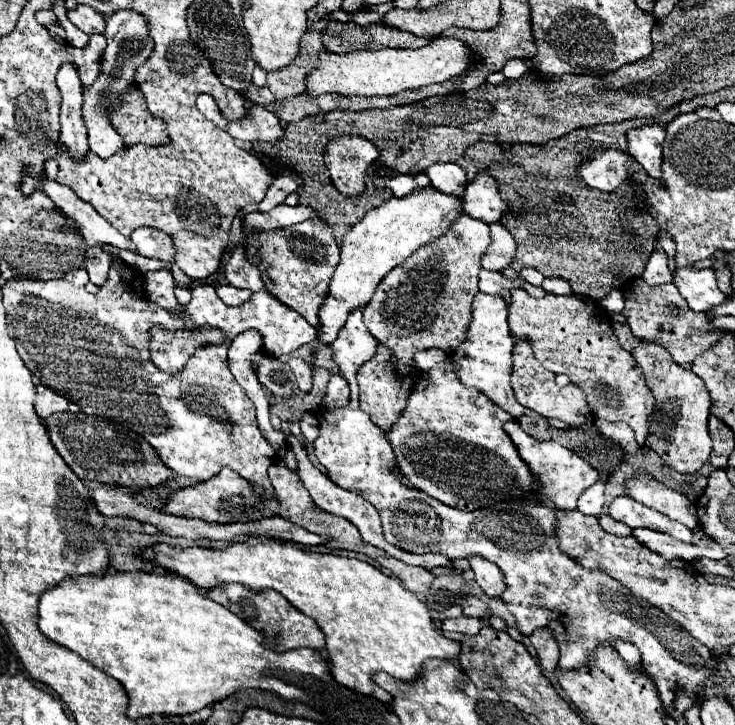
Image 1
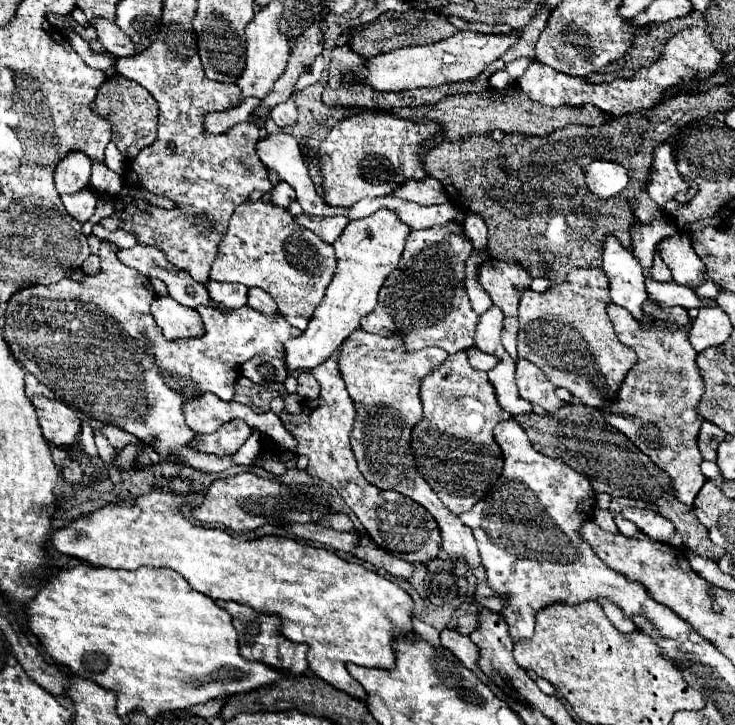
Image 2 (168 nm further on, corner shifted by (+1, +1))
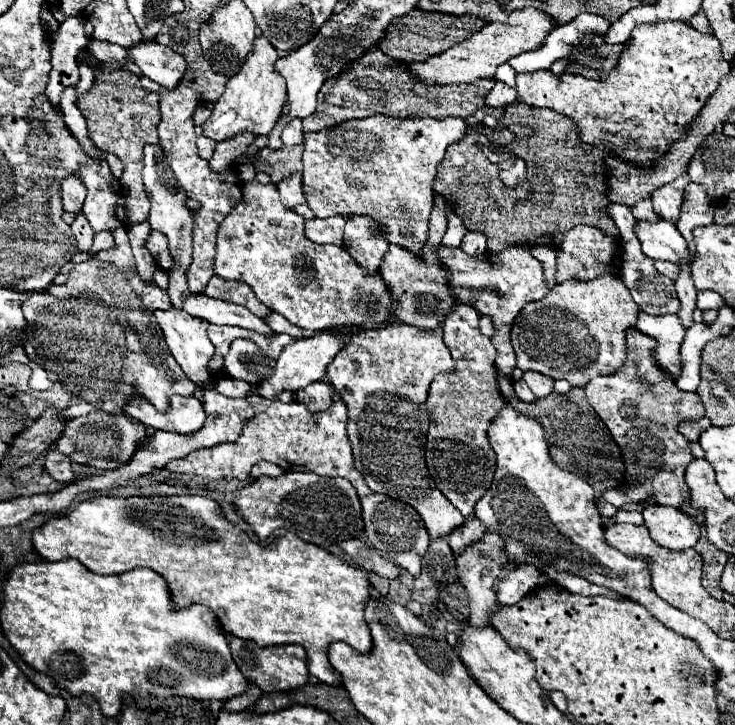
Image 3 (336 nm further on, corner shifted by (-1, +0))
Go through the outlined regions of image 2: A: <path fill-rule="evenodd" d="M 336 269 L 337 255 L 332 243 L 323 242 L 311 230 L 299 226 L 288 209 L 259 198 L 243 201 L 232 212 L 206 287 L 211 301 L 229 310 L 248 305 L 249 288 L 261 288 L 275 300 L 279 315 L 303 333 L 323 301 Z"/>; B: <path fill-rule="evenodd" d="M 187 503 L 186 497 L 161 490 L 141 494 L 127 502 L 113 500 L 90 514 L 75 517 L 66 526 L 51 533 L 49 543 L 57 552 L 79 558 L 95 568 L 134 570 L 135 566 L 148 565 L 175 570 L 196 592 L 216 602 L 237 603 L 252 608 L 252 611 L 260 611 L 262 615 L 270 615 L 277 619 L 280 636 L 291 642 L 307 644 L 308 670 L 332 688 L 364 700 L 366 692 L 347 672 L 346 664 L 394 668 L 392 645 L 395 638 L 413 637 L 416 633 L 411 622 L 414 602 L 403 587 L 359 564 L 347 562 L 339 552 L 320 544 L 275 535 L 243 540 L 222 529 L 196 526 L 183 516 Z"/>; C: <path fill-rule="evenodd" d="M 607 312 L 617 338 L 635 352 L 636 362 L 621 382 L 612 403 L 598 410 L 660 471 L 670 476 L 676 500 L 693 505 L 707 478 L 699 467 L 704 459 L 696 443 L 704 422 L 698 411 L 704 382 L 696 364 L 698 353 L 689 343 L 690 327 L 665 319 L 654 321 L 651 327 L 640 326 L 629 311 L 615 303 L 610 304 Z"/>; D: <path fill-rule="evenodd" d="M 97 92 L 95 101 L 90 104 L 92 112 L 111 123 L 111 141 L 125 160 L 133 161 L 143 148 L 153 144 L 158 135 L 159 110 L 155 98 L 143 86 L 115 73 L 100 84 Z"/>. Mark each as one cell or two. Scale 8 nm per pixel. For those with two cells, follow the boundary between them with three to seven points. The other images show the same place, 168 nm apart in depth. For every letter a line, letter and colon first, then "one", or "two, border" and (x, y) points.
A: two, border (210, 280), (238, 282), (248, 288)
B: one
C: one
D: one

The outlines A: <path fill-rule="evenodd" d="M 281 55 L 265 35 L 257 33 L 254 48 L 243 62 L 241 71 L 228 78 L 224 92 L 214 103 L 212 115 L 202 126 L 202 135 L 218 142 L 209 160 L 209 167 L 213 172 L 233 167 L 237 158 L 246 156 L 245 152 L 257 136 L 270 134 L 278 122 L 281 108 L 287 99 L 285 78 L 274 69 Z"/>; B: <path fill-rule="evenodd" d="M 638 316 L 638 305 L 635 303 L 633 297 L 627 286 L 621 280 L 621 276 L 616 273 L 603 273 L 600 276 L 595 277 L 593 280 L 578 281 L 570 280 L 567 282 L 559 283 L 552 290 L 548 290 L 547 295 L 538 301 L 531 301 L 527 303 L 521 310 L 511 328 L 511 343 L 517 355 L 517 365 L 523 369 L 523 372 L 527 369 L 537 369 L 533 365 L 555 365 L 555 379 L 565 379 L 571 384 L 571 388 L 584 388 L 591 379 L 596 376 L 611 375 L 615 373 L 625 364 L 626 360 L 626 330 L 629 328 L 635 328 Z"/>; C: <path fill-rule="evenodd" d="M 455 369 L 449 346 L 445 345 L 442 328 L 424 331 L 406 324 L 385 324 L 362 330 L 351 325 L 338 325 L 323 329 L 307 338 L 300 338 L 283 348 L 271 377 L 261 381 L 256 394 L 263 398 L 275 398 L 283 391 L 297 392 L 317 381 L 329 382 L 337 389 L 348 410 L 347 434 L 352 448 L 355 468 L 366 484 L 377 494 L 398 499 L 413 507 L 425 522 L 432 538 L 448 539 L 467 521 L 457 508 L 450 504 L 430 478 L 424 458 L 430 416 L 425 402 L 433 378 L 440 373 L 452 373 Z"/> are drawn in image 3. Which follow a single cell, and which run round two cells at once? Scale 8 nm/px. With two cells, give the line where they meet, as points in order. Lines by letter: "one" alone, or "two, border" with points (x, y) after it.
A: two, border (256, 136), (251, 131), (241, 131), (227, 139), (217, 141)
B: one
C: two, border (359, 329), (349, 337), (349, 340), (333, 357), (325, 370), (324, 379), (326, 381)

